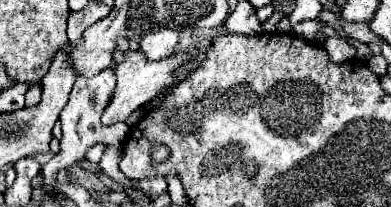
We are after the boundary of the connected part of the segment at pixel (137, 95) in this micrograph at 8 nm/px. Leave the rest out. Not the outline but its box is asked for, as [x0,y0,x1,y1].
[102,50,192,126]

